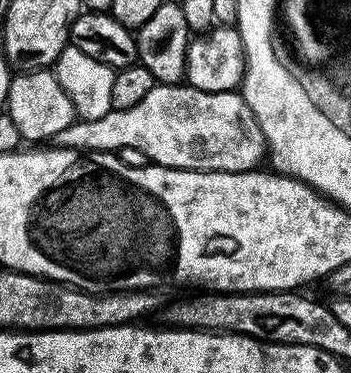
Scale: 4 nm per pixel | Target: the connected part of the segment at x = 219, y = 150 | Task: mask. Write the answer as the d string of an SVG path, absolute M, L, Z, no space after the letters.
M156 83L153 89L137 105L129 109L117 109L96 119L76 118L53 141L54 146L78 151L109 151L138 149L145 157L160 167L172 167L182 171L253 171L264 162L268 154L267 139L257 125L253 109L243 100L238 90L209 93L190 85Z

